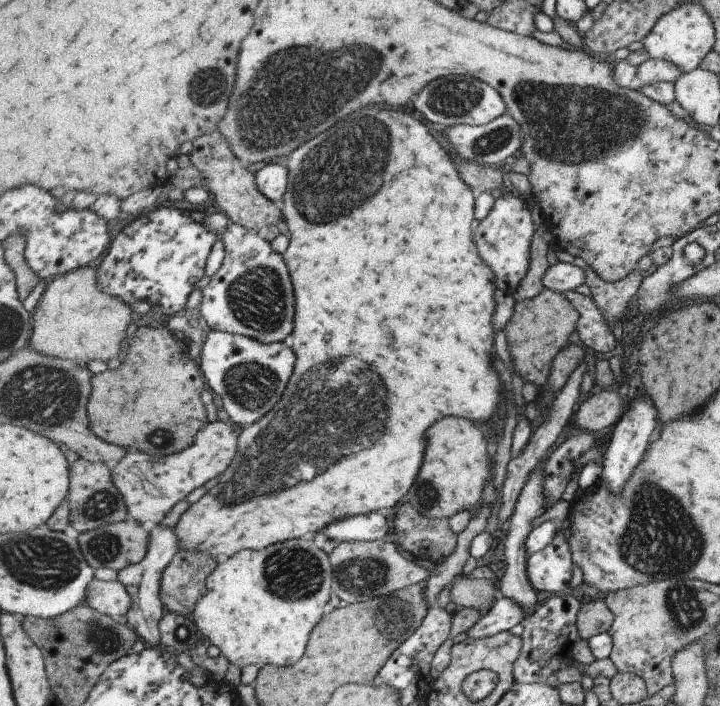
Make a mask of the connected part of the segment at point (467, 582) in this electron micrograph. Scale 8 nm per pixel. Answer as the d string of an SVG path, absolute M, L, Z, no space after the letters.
M464 574L450 588L450 599L455 609L475 608L483 612L489 604L495 604L499 597L499 583L488 579L468 578Z

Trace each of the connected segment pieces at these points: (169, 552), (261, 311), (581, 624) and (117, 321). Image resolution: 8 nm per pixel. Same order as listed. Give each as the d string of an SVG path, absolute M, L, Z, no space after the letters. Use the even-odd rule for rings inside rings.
M150 526L149 531L151 531L151 536L149 536L151 540L149 540L147 556L139 564L124 568L118 576L133 598L133 606L126 614L127 624L139 632L139 636L147 642L147 646L161 645L163 647L160 622L167 611L163 604L163 596L161 596L161 582L163 582L167 568L181 551L181 540L175 532L175 527Z
M229 223L223 232L224 259L219 270L202 284L203 308L200 314L212 330L243 334L255 338L263 344L289 341L294 328L296 314L296 296L293 279L289 272L288 263L283 254L277 254L271 248L264 233L257 230L247 230L241 224Z
M604 599L591 601L579 611L578 633L588 641L598 634L608 633L614 622L615 614Z
M91 266L54 277L45 288L32 313L33 334L29 346L41 354L63 360L73 360L73 362L84 365L91 360L109 362L113 356L117 356L121 352L119 349L121 341L127 339L127 328L133 320L131 305L121 298L105 294L97 282L97 268L91 268Z

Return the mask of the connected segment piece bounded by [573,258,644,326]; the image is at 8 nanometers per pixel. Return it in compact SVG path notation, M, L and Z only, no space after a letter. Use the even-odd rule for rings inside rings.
M575 258L573 264L583 268L583 272L587 274L586 284L590 287L590 295L595 300L597 308L601 310L601 314L605 316L607 324L612 326L614 321L619 323L625 321L629 302L634 300L641 290L644 279L642 271L637 269L619 282L605 282L583 258Z

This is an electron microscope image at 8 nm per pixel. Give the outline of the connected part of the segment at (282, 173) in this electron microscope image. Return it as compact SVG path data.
M269 163L256 173L256 183L259 190L273 202L283 201L288 193L289 171L288 167Z

